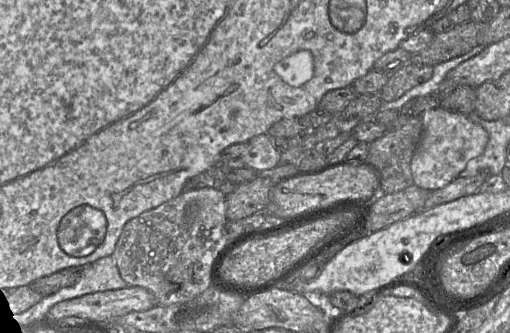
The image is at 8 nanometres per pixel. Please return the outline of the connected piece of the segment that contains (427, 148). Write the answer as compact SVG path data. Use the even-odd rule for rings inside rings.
M440 106L424 111L421 121L422 135L413 153L410 169L414 185L434 191L455 180L469 160L484 152L488 143L488 132L468 115L447 111Z

